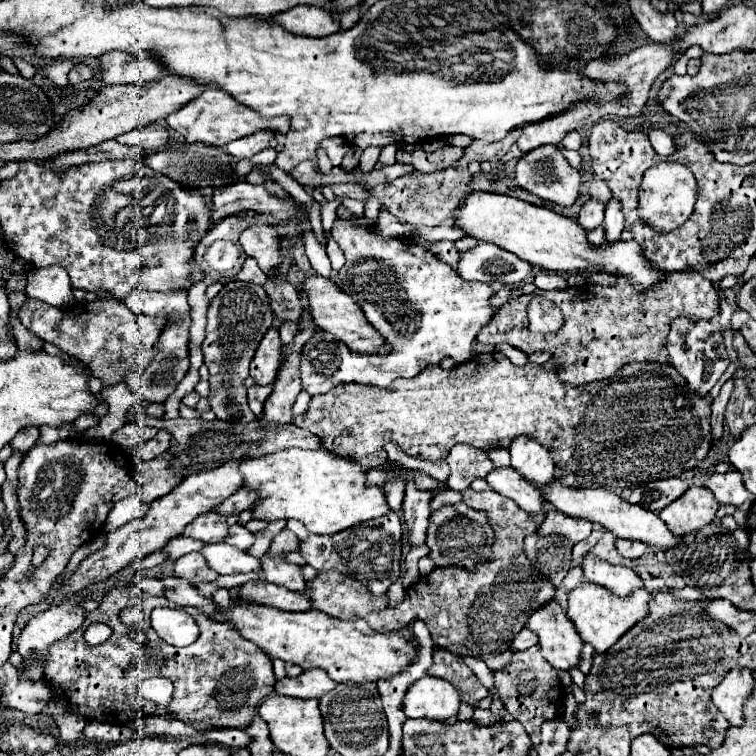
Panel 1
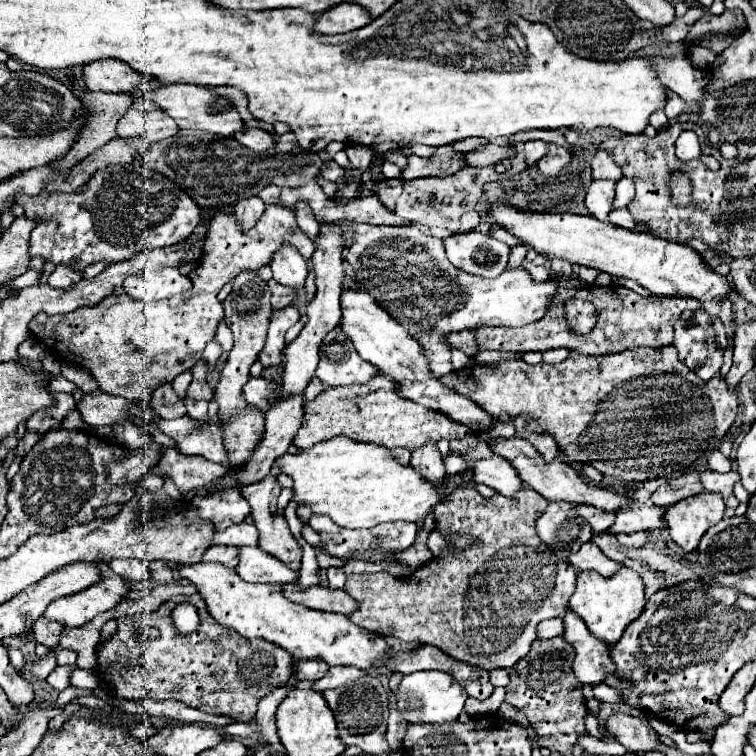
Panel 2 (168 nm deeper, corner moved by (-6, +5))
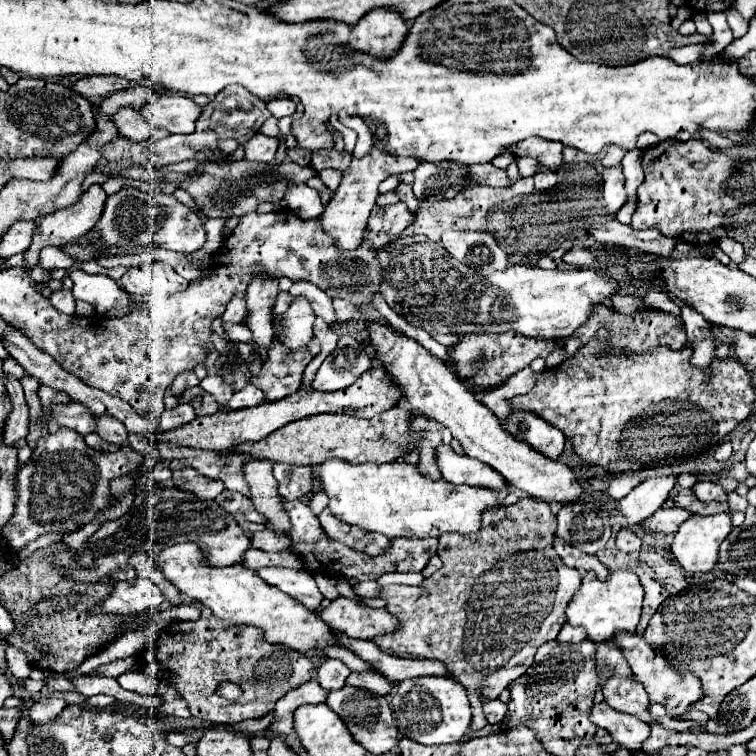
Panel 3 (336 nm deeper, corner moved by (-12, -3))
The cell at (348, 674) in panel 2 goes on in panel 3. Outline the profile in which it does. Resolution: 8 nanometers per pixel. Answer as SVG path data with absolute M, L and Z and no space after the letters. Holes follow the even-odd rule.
M364 670L364 672L352 672L348 676L348 686L358 686L358 688L372 690L378 696L388 696L390 690L392 690L392 686L396 686L396 684L390 682L390 680L386 680L384 676L380 676L376 672Z

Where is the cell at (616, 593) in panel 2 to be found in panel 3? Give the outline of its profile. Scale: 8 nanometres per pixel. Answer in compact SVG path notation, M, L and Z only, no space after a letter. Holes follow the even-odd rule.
M616 570L608 574L608 580L598 580L594 572L586 572L580 590L572 596L566 616L570 626L582 626L588 630L592 642L604 642L614 636L614 632L636 632L642 612L644 588L634 572Z

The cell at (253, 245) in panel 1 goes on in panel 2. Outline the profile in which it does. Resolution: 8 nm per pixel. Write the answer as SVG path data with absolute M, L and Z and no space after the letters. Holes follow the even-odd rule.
M282 244L282 248L274 252L274 260L270 260L270 268L274 272L276 282L292 288L304 286L304 280L308 274L306 260L292 244Z

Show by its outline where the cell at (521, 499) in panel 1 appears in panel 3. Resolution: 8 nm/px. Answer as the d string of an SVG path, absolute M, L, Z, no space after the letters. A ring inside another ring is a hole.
M440 444L440 448L436 448L436 464L444 480L452 484L482 486L482 488L492 488L496 492L510 490L506 480L502 480L502 476L496 474L496 470L482 464L480 460L458 456L448 444Z

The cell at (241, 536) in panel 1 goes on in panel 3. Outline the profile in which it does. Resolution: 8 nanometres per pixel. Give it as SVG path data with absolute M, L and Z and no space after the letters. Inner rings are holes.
M264 528L262 532L252 534L252 546L266 550L266 552L280 552L288 548L288 538L282 538L280 534L272 532L270 528Z

